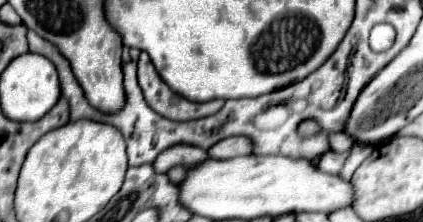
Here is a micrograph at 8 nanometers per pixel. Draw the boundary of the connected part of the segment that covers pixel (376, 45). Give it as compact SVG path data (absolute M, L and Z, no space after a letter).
M377 24L371 30L371 38L369 38L371 50L385 52L393 42L395 42L395 30L389 24Z

